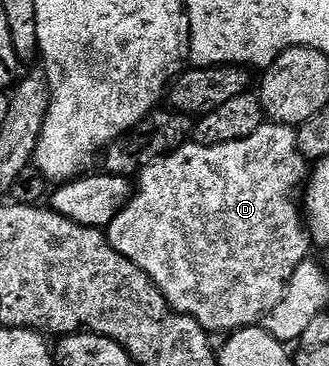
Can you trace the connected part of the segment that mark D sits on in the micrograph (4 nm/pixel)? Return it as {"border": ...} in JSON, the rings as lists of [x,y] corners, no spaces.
{"border":[[[274,121],[264,122],[263,126],[258,127],[252,135],[246,135],[244,139],[228,139],[226,141],[215,141],[212,142],[212,147],[206,147],[203,143],[193,143],[194,141],[187,141],[182,145],[176,146],[174,149],[171,149],[171,152],[168,155],[163,155],[160,159],[155,159],[151,164],[144,166],[142,170],[139,171],[137,175],[137,190],[132,194],[131,200],[127,202],[127,206],[120,211],[118,217],[111,222],[111,226],[106,228],[105,234],[107,240],[113,245],[113,249],[117,253],[121,253],[129,261],[133,261],[138,267],[143,270],[150,279],[157,285],[157,289],[161,289],[161,293],[169,301],[169,305],[175,311],[179,311],[182,315],[188,315],[193,317],[198,321],[198,323],[203,326],[204,331],[208,333],[214,333],[214,331],[227,331],[226,333],[234,333],[244,327],[250,327],[252,325],[258,324],[260,320],[264,318],[268,313],[275,309],[279,303],[282,301],[282,297],[287,293],[287,288],[290,285],[291,278],[294,275],[294,271],[298,269],[298,266],[302,262],[305,262],[309,259],[311,247],[313,248],[313,240],[307,230],[307,224],[305,222],[304,212],[301,210],[300,204],[297,202],[297,195],[295,199],[295,190],[302,188],[304,186],[305,180],[309,175],[309,163],[308,160],[304,159],[303,155],[299,151],[299,146],[297,145],[297,131],[294,126],[277,123]]]}

